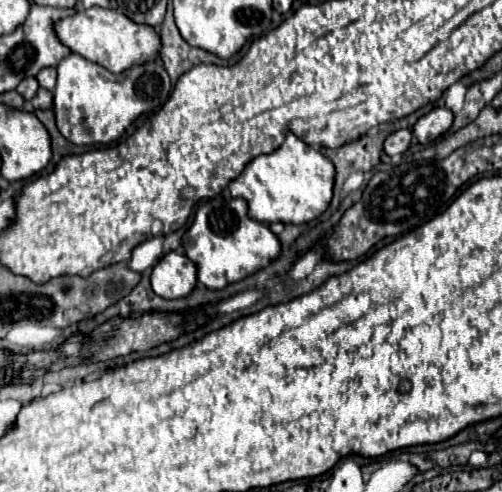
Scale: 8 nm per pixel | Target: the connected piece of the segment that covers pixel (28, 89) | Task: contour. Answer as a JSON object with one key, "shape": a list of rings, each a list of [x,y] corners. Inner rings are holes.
{"shape":[[[24,78],[22,80],[22,84],[18,84],[18,92],[26,98],[26,100],[32,100],[34,98],[34,94],[36,94],[36,90],[38,90],[38,80],[36,78]]]}

